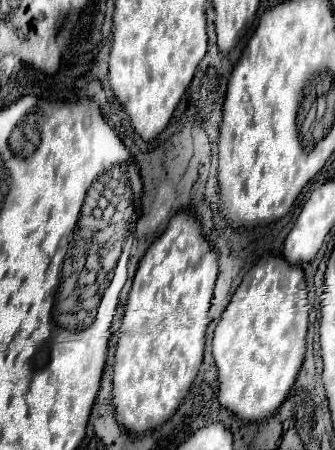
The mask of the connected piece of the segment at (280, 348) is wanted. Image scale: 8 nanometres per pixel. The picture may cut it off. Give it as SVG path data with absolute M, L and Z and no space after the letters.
M263 255L245 273L241 285L231 297L227 309L215 327L213 337L213 359L219 369L219 403L233 411L243 421L263 421L271 417L285 401L305 357L305 335L307 335L307 283L303 269L289 265L283 257Z

